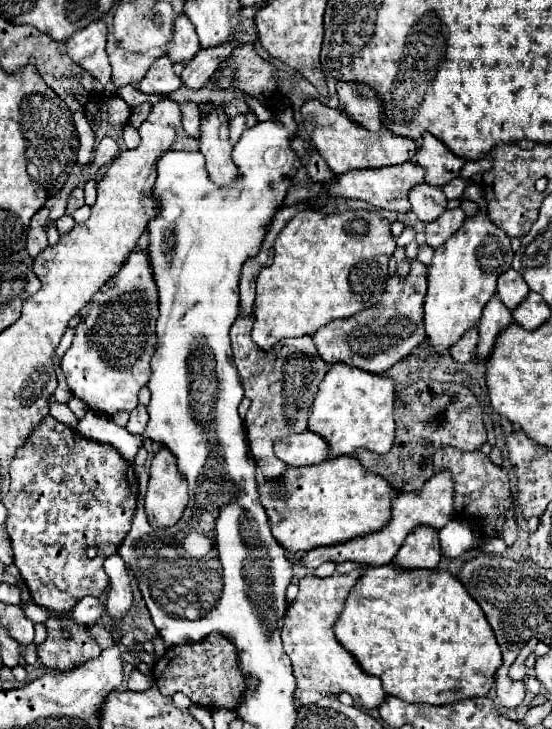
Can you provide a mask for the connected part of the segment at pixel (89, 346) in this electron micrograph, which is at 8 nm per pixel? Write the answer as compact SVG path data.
M135 248L127 262L121 266L117 276L103 284L93 300L79 312L81 322L75 326L75 338L61 360L63 376L73 396L81 398L91 410L113 416L119 410L131 412L137 406L137 394L149 382L149 364L157 346L155 322L157 322L157 284L153 280L153 268L149 254Z

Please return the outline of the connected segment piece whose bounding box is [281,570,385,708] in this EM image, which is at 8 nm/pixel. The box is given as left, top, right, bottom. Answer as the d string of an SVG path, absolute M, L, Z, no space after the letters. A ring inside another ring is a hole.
M355 570L355 578L353 574L333 574L329 578L317 578L315 574L309 574L299 580L299 596L291 606L287 606L285 624L281 632L283 648L291 658L293 672L297 678L297 688L293 692L297 706L313 704L329 692L347 692L361 708L377 708L385 698L381 680L365 674L353 654L347 652L341 642L335 640L333 634L333 624L339 618L343 602L359 576L361 572Z

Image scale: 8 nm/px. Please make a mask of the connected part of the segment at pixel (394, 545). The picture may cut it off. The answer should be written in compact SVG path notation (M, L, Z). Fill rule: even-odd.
M437 470L429 482L423 484L423 488L419 492L407 492L407 494L399 494L393 502L393 516L391 522L375 534L367 534L361 538L353 538L349 542L343 544L335 544L335 546L321 546L315 550L305 552L297 562L301 566L307 568L317 568L327 560L333 562L343 562L343 560L353 560L359 564L369 564L369 566L381 566L381 564L389 564L397 550L401 548L405 536L415 528L415 526L433 526L433 528L443 528L449 520L453 518L453 476L449 474L449 470Z

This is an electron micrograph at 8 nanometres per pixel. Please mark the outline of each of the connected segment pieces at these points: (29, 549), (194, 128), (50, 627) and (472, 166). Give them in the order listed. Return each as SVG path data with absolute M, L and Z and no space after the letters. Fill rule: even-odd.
M45 416L37 430L31 432L29 440L17 450L11 462L11 488L1 502L9 512L5 526L11 536L15 566L27 582L35 604L51 612L69 612L83 596L101 596L109 586L103 562L117 552L131 530L137 502L137 478L133 466L111 444L87 440L63 422ZM87 548L97 548L97 556L87 558Z
M181 104L181 112L183 112L183 128L191 138L199 138L199 126L201 126L201 116L197 110L197 104Z
M49 618L45 626L47 626L47 640L37 648L37 654L45 666L57 670L71 670L101 654L99 644L93 638L89 638L85 626L75 624L73 620L57 620L57 618ZM63 628L71 632L71 640L63 640L61 636Z
M483 158L483 160L467 160L467 162L465 162L465 166L461 168L461 174L459 174L459 178L465 178L465 180L469 180L473 174L485 172L489 166L491 166L491 160L487 160L487 158Z

